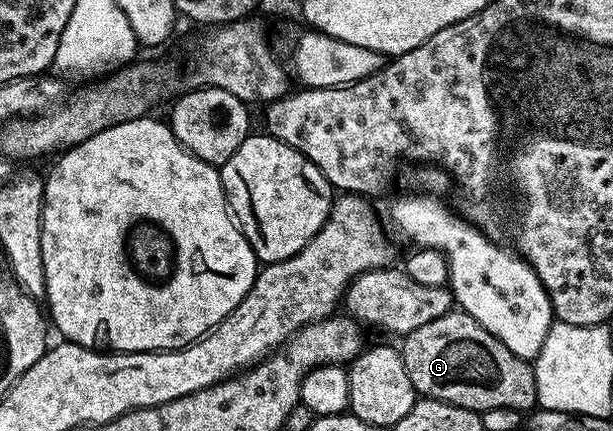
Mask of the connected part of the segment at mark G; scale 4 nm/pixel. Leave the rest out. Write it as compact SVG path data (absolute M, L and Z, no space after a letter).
M450 311L446 315L442 315L430 323L426 323L424 326L418 327L414 331L410 331L403 338L403 341L402 356L404 358L404 366L406 367L406 375L410 375L410 383L416 388L417 394L419 394L420 397L433 397L439 401L454 403L454 407L473 409L475 413L478 414L485 413L487 409L493 409L494 407L514 407L521 411L528 411L537 404L535 371L533 366L529 364L529 362L522 360L518 355L514 355L514 351L510 351L510 347L506 347L494 335L490 335L490 331L483 329L482 326L466 312Z

